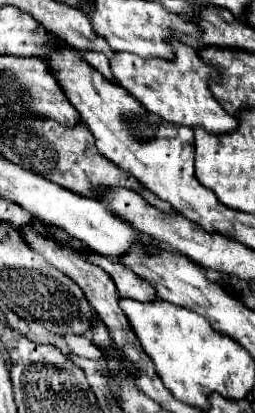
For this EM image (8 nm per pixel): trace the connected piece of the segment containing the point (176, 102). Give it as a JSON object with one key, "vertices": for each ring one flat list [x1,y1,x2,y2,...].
{"vertices":[[181,42,173,44,175,62,161,58,139,58,129,52,117,52,111,58,111,70,115,80,135,96,149,112,171,124,183,124,191,128,205,128,211,134,227,134,237,130,237,120,229,116,215,100,211,92,211,80,219,80,219,72,201,62,199,54]]}

